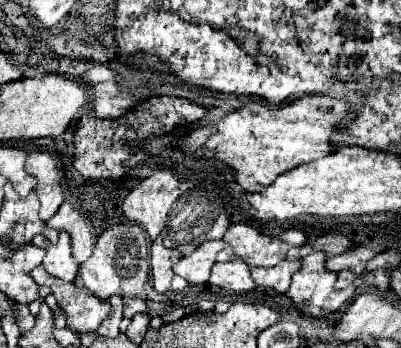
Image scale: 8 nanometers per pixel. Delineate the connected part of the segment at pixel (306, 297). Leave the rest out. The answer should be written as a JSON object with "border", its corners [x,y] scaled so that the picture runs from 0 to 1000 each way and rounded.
{"border":[[[791,721],[751,750],[756,767],[731,790],[716,853],[761,905],[810,911],[885,848],[885,819],[870,819],[865,830],[835,830],[840,784],[810,767],[815,727]]]}

